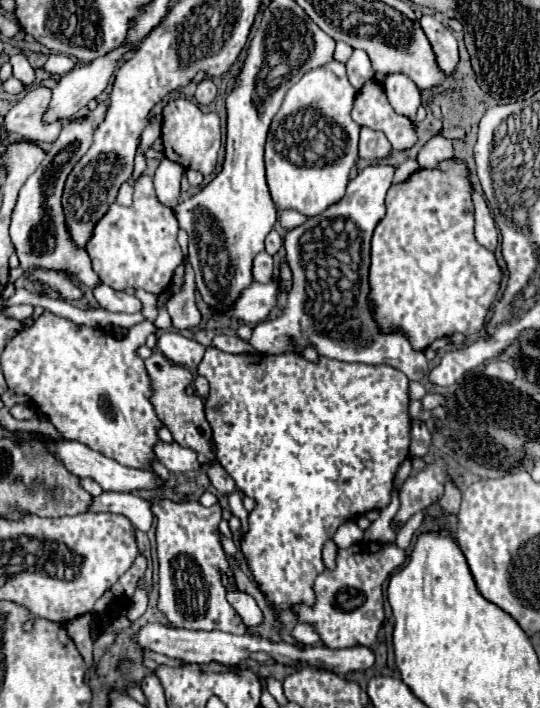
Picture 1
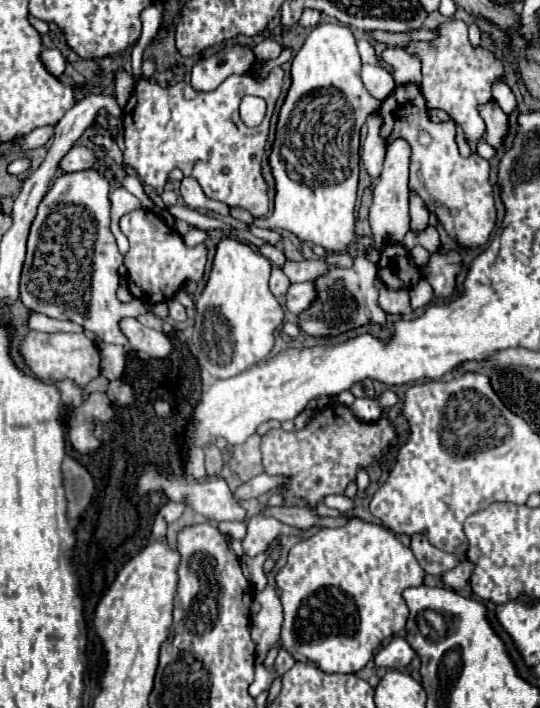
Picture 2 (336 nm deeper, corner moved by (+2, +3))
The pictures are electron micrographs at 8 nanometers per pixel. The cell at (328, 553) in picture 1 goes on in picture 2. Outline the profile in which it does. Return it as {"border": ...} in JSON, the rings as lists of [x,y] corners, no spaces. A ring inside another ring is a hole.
{"border":[[[254,515],[248,521],[248,531],[246,531],[246,537],[242,541],[244,553],[250,555],[250,557],[254,557],[258,553],[264,553],[266,547],[270,545],[270,541],[274,541],[280,535],[298,535],[300,537],[302,531],[296,529],[296,527],[282,525],[278,519]]]}

